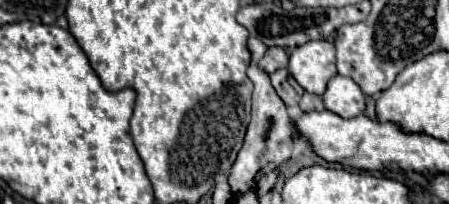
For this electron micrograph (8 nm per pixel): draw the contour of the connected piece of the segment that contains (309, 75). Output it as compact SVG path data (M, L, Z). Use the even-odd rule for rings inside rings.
M316 40L298 46L290 54L288 70L304 90L322 96L328 80L338 74L334 44L330 40Z

